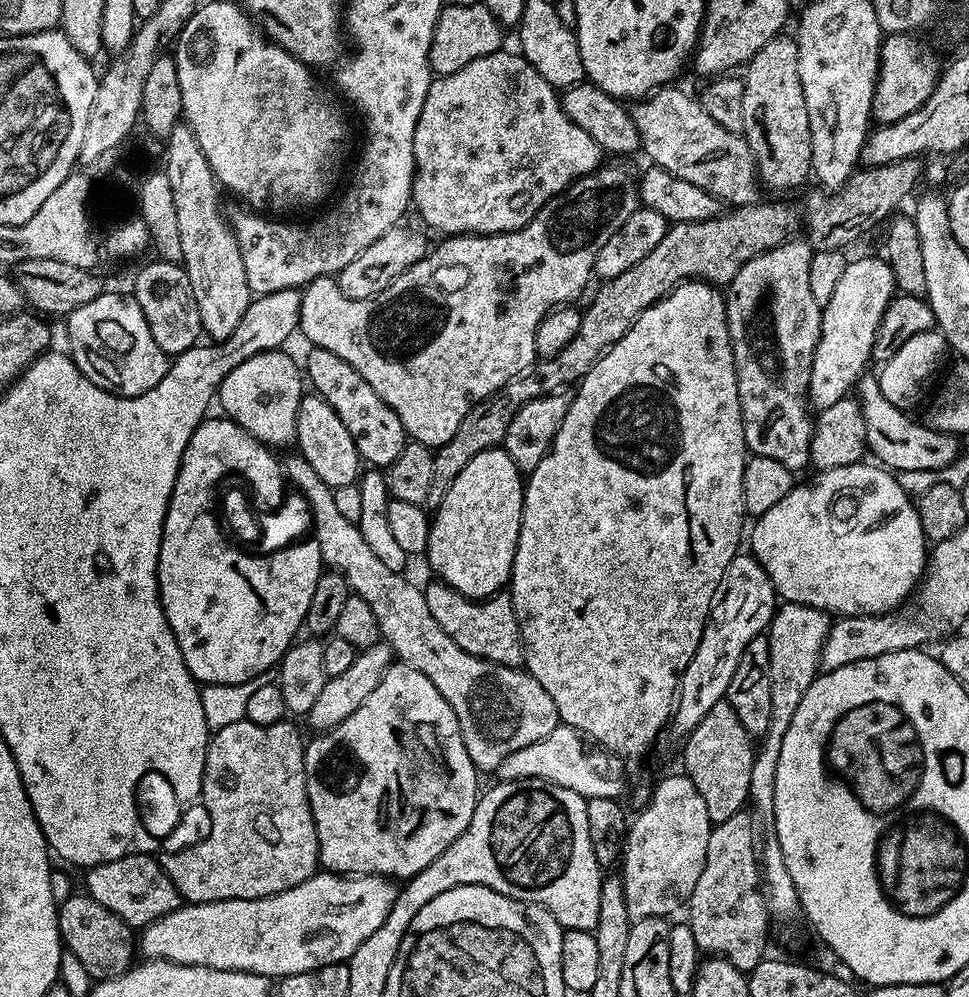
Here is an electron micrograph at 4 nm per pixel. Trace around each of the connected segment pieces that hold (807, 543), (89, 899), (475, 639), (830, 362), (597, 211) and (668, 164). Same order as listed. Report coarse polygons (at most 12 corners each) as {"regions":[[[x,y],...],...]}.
{"regions":[[[859,462],[751,525],[776,595],[895,612],[930,555],[913,497]],[[92,896],[58,904],[60,939],[93,981],[133,967],[134,929]],[[423,585],[434,622],[483,660],[524,664],[512,597]],[[876,256],[849,259],[822,306],[813,409],[859,385],[897,291]],[[601,167],[368,300],[301,291],[415,443],[535,365],[536,331],[635,212]],[[695,95],[634,108],[651,163],[728,206],[757,203],[756,157]]]}

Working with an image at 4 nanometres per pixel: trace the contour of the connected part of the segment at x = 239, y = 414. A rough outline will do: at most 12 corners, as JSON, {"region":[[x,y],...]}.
{"region":[[284,350],[220,383],[223,415],[265,446],[291,445],[306,392]]}

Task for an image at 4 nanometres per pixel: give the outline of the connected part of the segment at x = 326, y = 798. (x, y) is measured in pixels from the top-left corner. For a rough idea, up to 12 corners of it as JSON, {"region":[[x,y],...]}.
{"region":[[392,663],[305,747],[327,871],[407,882],[478,799],[450,702]]}

